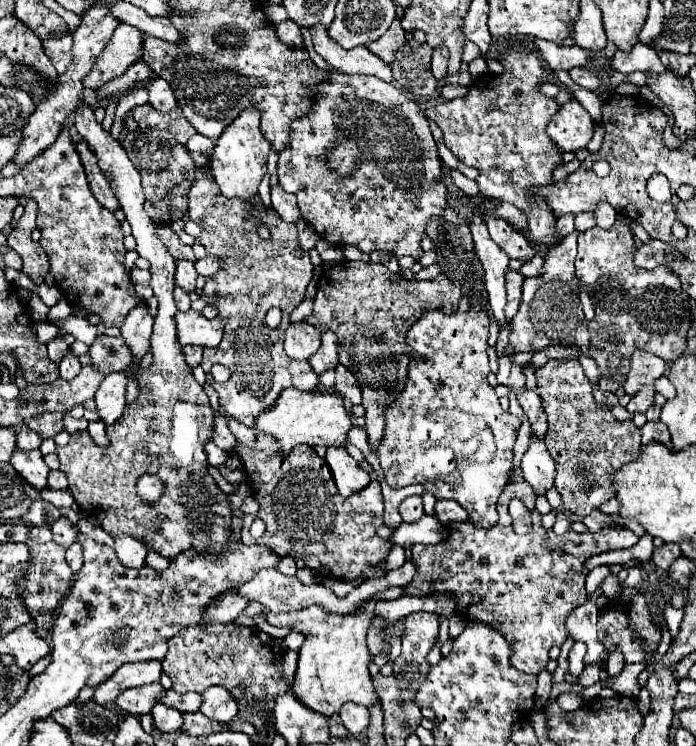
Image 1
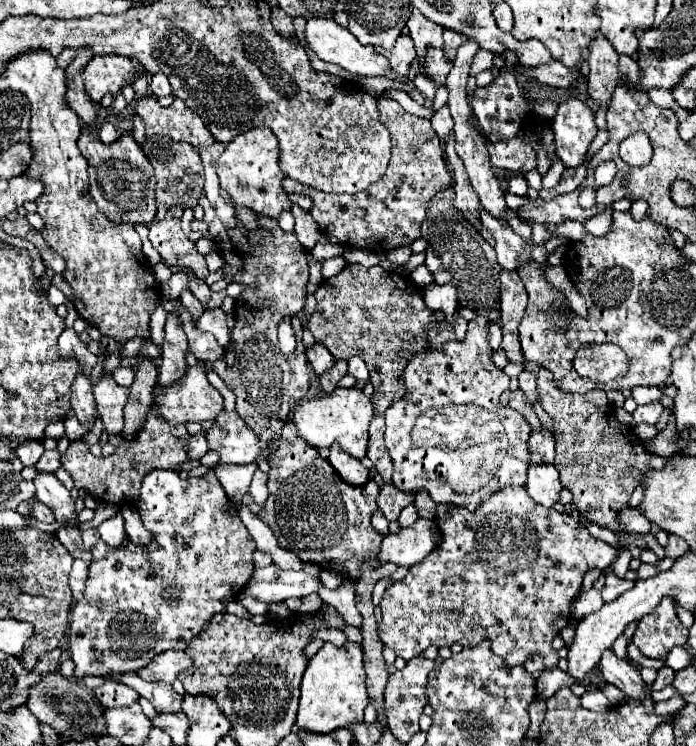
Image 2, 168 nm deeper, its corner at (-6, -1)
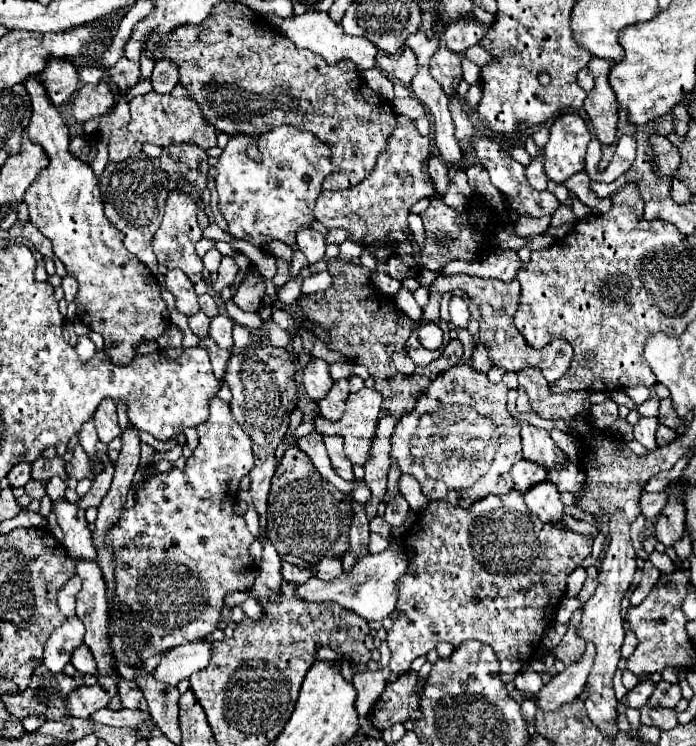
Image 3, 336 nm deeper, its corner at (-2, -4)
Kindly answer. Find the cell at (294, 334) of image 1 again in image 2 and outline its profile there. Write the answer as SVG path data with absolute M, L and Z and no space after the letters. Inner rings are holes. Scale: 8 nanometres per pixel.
M320 344L310 346L306 350L306 356L308 356L308 362L310 362L314 374L318 374L318 376L328 372L334 366L334 362L336 362L336 358L330 354L330 350L326 346L320 346Z

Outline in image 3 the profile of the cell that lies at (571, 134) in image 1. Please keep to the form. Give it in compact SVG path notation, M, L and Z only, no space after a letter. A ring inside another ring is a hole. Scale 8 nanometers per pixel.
M566 113L556 117L550 127L550 139L542 149L548 179L554 183L564 183L574 173L582 171L590 139L590 131L580 115Z

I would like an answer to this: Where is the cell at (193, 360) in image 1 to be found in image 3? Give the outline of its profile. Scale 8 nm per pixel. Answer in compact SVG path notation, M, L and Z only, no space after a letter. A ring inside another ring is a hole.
M200 339L200 343L196 347L204 347L208 353L210 353L210 361L212 361L212 367L214 367L214 375L218 379L224 377L224 371L226 371L226 363L230 359L230 351L224 351L220 349L212 339Z

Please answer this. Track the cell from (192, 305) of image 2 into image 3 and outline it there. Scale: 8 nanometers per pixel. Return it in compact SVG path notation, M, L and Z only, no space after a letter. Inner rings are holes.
M198 311L198 313L194 313L194 315L190 317L190 329L192 329L192 333L198 335L198 337L206 337L208 325L210 325L210 319L208 319L202 311Z

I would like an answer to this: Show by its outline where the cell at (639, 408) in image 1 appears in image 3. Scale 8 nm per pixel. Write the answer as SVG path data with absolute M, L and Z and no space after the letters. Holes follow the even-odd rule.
M640 417L638 423L634 425L634 439L640 441L646 449L654 451L656 449L656 427L658 427L658 419L656 417Z

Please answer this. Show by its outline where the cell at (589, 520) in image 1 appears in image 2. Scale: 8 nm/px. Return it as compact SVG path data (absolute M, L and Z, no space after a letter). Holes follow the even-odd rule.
M626 508L620 512L620 522L628 532L638 532L638 534L648 534L652 524L650 520L640 512L640 508Z

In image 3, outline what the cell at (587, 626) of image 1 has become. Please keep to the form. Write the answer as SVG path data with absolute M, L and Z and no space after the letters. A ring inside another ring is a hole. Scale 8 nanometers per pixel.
M648 705L640 707L640 719L644 725L658 725L660 729L672 729L678 725L674 709L648 709Z

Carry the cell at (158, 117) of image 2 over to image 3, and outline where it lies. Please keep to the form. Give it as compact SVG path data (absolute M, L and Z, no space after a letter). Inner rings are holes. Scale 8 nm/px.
M150 91L130 101L130 113L132 121L128 129L140 143L154 143L158 147L168 147L172 143L194 143L202 149L216 147L216 129L202 119L200 107L196 105L196 101L188 97L176 99L170 95L158 95Z

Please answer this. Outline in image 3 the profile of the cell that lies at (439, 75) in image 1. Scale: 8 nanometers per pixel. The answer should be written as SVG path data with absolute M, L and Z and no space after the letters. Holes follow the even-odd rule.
M460 19L456 23L450 23L448 29L444 29L444 33L442 33L442 45L446 49L450 49L452 53L462 55L468 47L480 43L480 39L484 37L486 31L488 31L488 27L484 27L478 21Z

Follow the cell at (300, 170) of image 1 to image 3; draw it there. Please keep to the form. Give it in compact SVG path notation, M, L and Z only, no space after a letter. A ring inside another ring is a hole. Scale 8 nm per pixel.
M396 115L396 129L388 139L388 149L378 157L374 171L348 191L322 191L316 199L314 217L326 229L344 229L348 241L362 247L392 247L402 241L412 241L408 231L410 207L434 195L434 185L428 175L430 137L422 137L412 119Z

